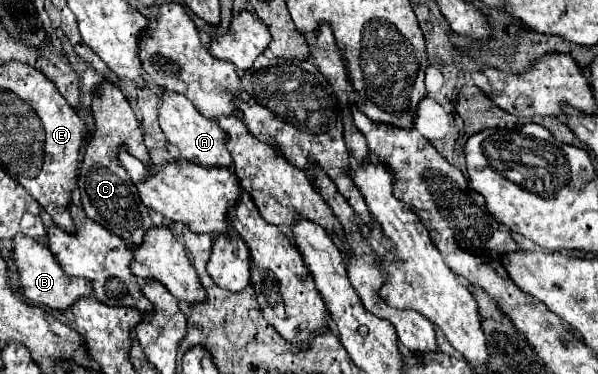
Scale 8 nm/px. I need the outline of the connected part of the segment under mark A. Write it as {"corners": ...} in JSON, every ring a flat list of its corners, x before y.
{"corners":[[165,91,163,97,159,97,159,125,167,137,167,141,179,149,183,157,187,157,191,163,203,165,203,167,217,167,217,165,231,165,233,159,225,147,227,133,211,119,205,119,185,95,173,95]]}

